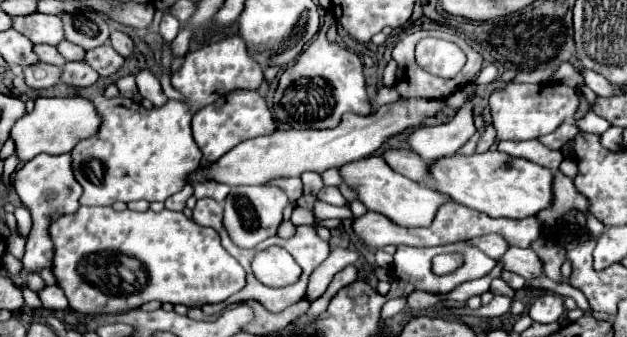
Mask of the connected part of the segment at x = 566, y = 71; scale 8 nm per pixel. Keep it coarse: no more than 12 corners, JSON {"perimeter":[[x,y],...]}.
{"perimeter":[[562,63],[552,81],[574,89],[584,87],[582,73],[572,63]]}

